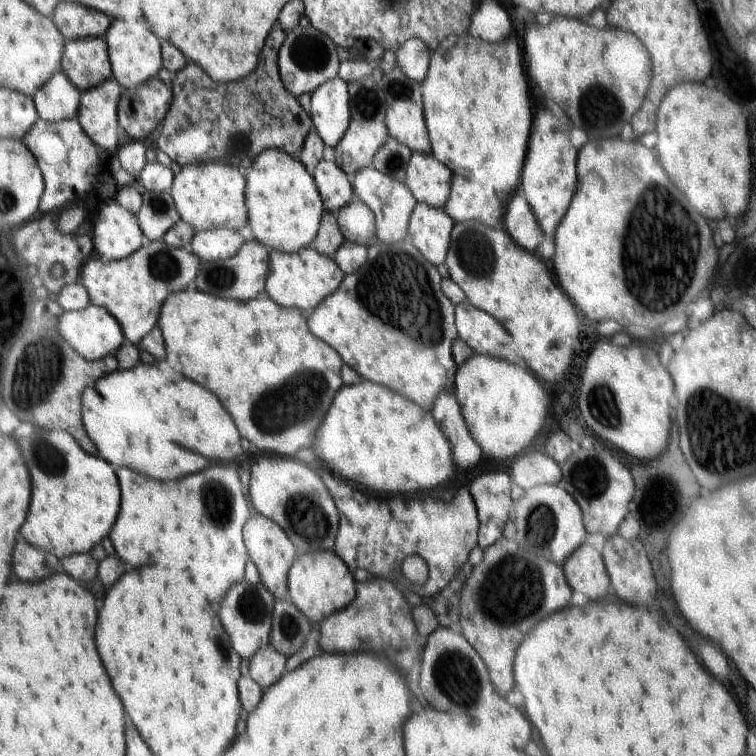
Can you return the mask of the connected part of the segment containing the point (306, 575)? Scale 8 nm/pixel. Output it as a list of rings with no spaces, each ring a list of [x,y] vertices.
[[[334,550],[299,552],[287,574],[290,600],[310,621],[321,623],[334,612],[344,610],[356,596],[353,572]]]

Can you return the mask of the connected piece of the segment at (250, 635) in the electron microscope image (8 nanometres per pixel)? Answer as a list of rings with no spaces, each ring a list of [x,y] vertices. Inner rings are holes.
[[[243,578],[242,582],[233,584],[228,589],[226,598],[222,600],[222,606],[218,610],[218,616],[220,616],[224,630],[230,636],[232,648],[240,655],[240,658],[250,660],[257,650],[269,645],[274,602],[274,596],[260,580],[250,584],[246,578]]]

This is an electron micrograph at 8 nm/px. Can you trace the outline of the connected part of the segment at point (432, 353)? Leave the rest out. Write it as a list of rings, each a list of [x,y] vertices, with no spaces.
[[[406,239],[390,244],[379,241],[372,242],[367,246],[367,259],[362,265],[362,268],[360,268],[358,272],[354,272],[354,274],[344,275],[342,284],[338,287],[338,290],[335,290],[330,296],[326,296],[326,298],[307,315],[307,325],[310,332],[316,338],[323,340],[328,346],[336,350],[345,364],[353,368],[361,376],[362,380],[391,388],[394,392],[415,402],[416,406],[420,406],[422,410],[428,410],[428,412],[431,412],[434,406],[434,400],[436,400],[444,390],[454,390],[457,365],[454,363],[454,359],[452,359],[452,344],[454,344],[456,338],[459,336],[455,327],[454,304],[450,302],[450,299],[442,290],[441,278],[438,270],[436,270],[436,266],[432,266],[432,264],[420,254],[420,251],[414,246],[411,240]]]

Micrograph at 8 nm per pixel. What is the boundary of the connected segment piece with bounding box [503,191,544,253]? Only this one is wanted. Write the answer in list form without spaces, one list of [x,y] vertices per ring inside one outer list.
[[[521,191],[514,192],[506,215],[503,216],[505,232],[512,240],[528,252],[534,252],[542,242],[544,234],[536,222],[536,218]]]

